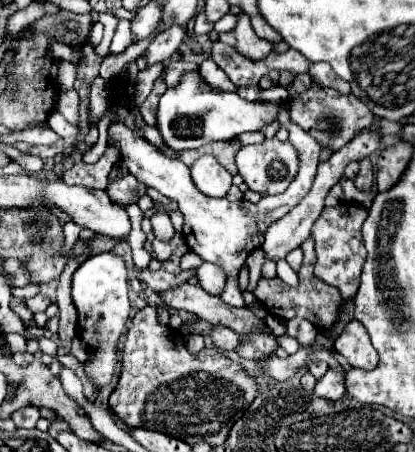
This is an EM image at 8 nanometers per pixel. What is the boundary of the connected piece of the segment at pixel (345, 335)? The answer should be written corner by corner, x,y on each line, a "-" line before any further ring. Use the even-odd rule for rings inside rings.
352,320
348,328
336,338
336,352
342,354
350,366
372,370
378,364
378,354
370,342
370,336
362,322

